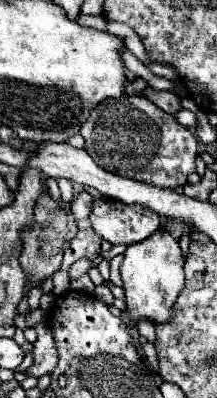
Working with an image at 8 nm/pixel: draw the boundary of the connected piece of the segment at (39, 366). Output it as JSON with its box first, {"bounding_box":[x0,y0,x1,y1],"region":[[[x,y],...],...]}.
{"bounding_box":[23,324,57,378],"region":[[[45,324],[35,326],[39,338],[33,344],[33,364],[23,370],[25,376],[41,378],[45,374],[51,374],[53,368],[57,366],[57,348],[53,346],[53,334],[49,334],[49,328]]]}

